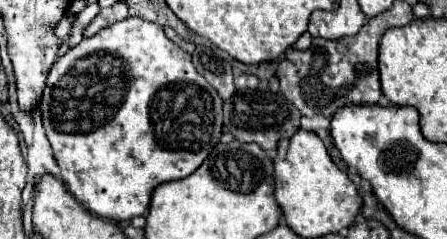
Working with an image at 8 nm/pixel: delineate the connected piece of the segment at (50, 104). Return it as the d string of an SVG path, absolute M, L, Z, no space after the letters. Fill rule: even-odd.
M127 17L123 21L117 21L101 29L97 35L85 37L79 45L75 45L65 55L61 55L47 75L47 85L45 85L43 101L41 101L41 113L43 113L43 127L47 131L47 139L53 147L55 161L61 169L61 179L67 183L71 195L79 203L83 203L83 207L87 207L93 215L101 219L113 219L113 221L129 221L137 215L145 215L151 203L153 189L165 181L175 181L175 179L183 179L191 175L205 161L205 157L213 151L213 147L219 143L221 127L223 127L223 99L217 95L215 87L211 87L207 79L197 73L197 69L191 63L191 55L183 51L181 47L177 47L171 39L167 39L161 25L143 21L137 17ZM107 87L113 87L111 97L107 97L107 91L109 91Z

